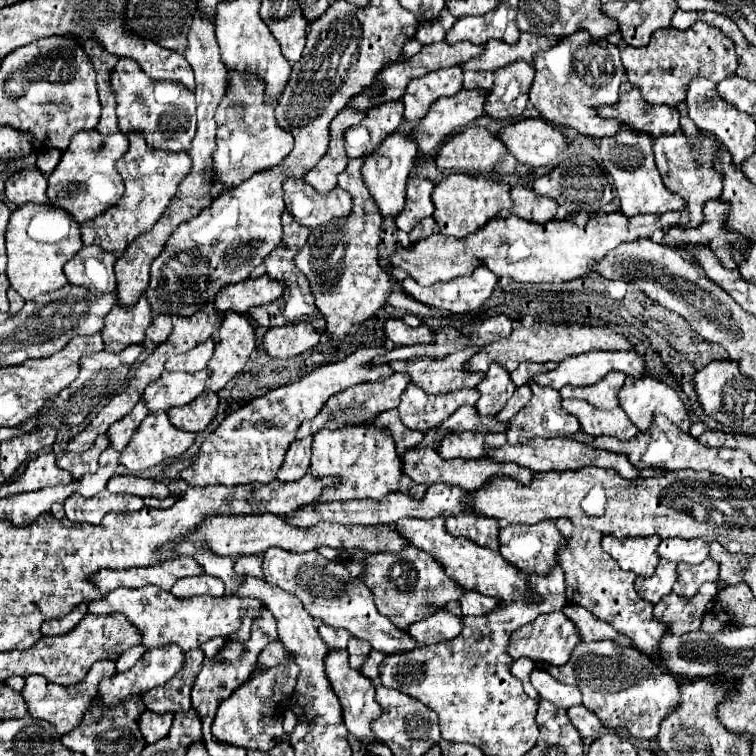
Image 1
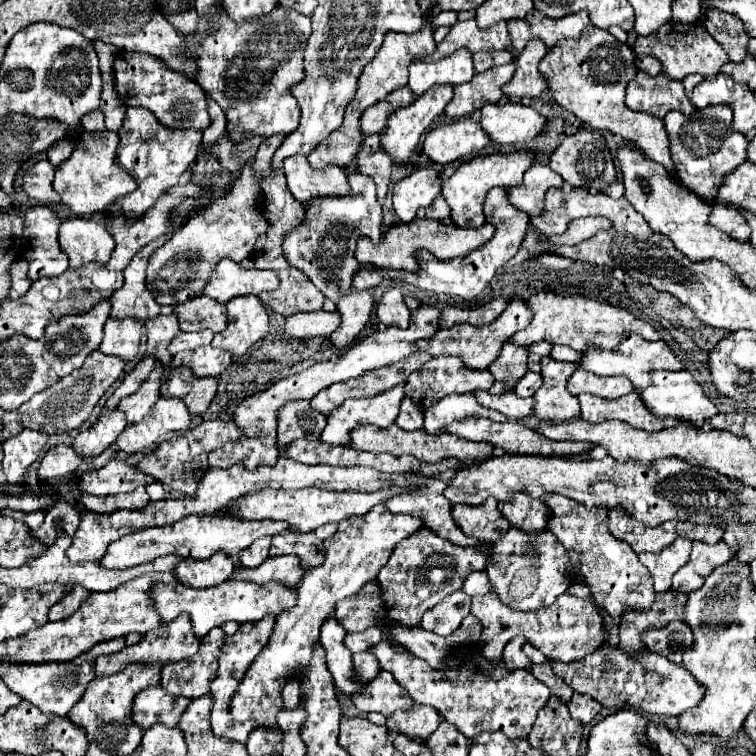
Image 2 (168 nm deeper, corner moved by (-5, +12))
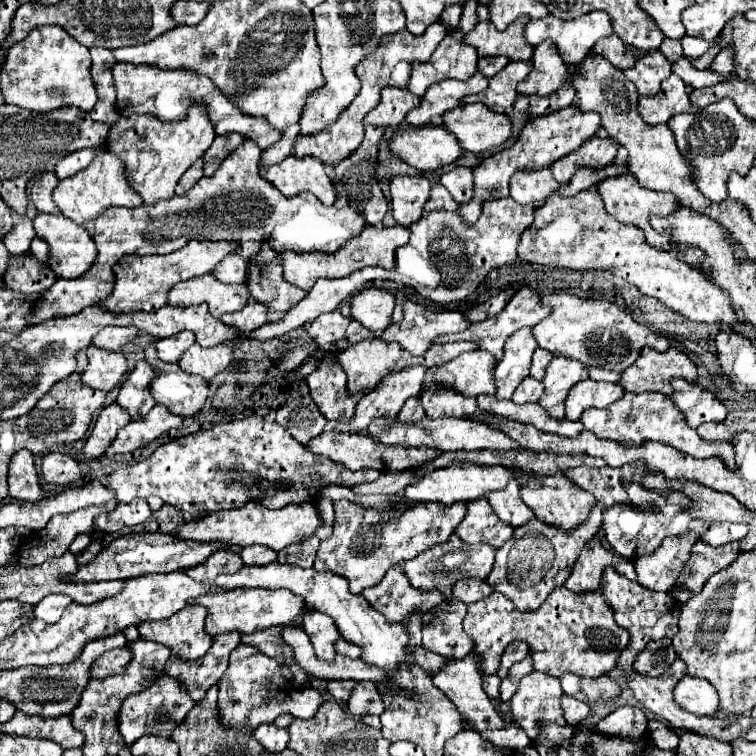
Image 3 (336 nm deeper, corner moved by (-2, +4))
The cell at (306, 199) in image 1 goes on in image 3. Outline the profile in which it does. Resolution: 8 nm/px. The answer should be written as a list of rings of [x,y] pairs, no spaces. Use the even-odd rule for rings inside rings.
[[[289,154],[283,162],[265,166],[259,172],[285,196],[311,192],[327,206],[331,206],[337,200],[335,190],[333,190],[333,180],[329,178],[325,164],[311,156],[297,158]]]

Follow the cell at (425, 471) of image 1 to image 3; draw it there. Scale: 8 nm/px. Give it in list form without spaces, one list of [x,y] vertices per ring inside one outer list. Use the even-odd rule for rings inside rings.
[[[323,430],[319,436],[307,442],[307,448],[315,454],[323,454],[331,458],[333,462],[343,464],[349,470],[361,470],[361,468],[375,468],[379,472],[401,472],[411,466],[419,466],[425,462],[431,462],[437,454],[433,448],[407,448],[407,446],[385,446],[381,442],[371,440],[365,434],[351,434],[351,432],[335,432],[335,430]]]

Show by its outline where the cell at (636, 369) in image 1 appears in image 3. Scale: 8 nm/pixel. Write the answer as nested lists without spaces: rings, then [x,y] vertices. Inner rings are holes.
[[[645,348],[637,362],[623,372],[619,384],[625,388],[625,392],[655,390],[671,396],[671,378],[685,378],[689,382],[697,380],[697,366],[689,354],[679,348],[669,348],[665,352]]]

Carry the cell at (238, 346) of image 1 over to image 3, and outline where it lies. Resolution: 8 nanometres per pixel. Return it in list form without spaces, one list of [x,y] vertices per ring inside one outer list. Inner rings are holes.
[[[249,300],[241,310],[231,312],[231,314],[223,314],[221,320],[227,326],[237,328],[243,336],[247,336],[247,332],[253,332],[253,330],[257,330],[259,326],[263,326],[267,322],[267,312],[269,310],[267,310],[265,304]]]

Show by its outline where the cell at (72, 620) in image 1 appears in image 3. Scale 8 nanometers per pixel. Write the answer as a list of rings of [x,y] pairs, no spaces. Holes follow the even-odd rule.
[[[51,594],[51,596],[45,596],[37,606],[35,606],[35,616],[53,624],[61,618],[63,610],[71,604],[73,600],[69,596],[63,596],[63,594]]]

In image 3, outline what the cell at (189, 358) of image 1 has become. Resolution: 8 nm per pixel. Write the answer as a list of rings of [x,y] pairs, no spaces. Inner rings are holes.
[[[179,332],[175,336],[169,338],[161,338],[157,340],[155,348],[157,348],[157,358],[163,362],[179,362],[181,354],[195,342],[195,334],[193,332]]]

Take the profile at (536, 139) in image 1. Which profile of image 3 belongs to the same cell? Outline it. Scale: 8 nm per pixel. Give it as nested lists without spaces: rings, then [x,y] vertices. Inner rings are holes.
[[[485,104],[457,106],[443,116],[443,128],[451,132],[467,152],[499,148],[511,138],[511,122],[505,114],[491,112]]]

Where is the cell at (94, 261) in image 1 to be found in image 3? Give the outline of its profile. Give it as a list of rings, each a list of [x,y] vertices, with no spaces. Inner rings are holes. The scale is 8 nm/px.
[[[37,212],[37,216],[33,218],[33,228],[35,228],[37,236],[49,244],[49,266],[59,278],[77,278],[83,272],[87,272],[91,268],[91,264],[95,262],[97,248],[95,248],[95,242],[91,240],[89,232],[83,226],[67,220],[65,216]]]

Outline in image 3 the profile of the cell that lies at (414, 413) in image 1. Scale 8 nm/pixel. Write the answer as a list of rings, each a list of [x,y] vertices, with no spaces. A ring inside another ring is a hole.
[[[475,350],[465,352],[447,364],[435,366],[427,370],[425,384],[427,386],[453,386],[465,396],[479,396],[479,394],[495,394],[495,358],[489,352]]]

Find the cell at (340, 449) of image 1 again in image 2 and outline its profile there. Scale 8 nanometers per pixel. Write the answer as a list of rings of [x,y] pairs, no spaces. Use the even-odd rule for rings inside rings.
[[[396,386],[374,398],[346,400],[328,416],[328,424],[322,430],[320,440],[332,446],[348,446],[350,432],[356,426],[372,424],[378,428],[388,428],[398,416],[400,402],[404,398],[404,386]]]

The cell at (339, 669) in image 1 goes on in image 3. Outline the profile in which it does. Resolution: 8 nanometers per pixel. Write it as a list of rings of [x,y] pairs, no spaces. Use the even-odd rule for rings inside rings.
[[[313,610],[313,612],[307,612],[303,616],[301,626],[303,626],[303,630],[307,632],[307,636],[311,640],[317,658],[333,660],[335,658],[333,642],[339,638],[339,632],[337,632],[335,622],[327,614]]]

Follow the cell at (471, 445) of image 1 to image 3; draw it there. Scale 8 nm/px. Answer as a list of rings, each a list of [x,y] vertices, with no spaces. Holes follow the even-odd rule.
[[[423,388],[421,402],[429,418],[443,418],[443,416],[463,418],[479,414],[475,398],[459,396],[459,392],[451,392],[451,388],[435,388],[435,392],[431,392],[431,388]]]

